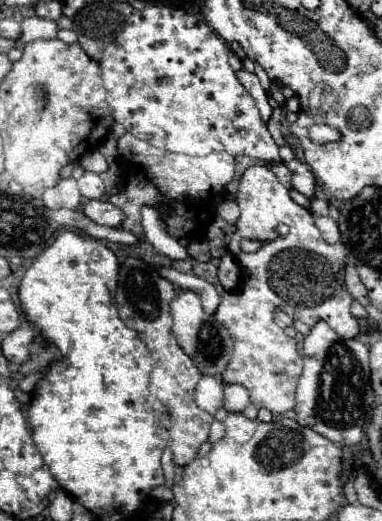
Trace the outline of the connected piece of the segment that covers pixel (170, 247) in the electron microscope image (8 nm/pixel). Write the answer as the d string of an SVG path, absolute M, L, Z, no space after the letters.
M143 206L141 208L141 228L143 228L143 236L145 240L163 256L171 258L171 260L185 260L187 258L187 250L185 246L181 246L169 232L167 232L167 224L163 222L159 210L155 206Z

